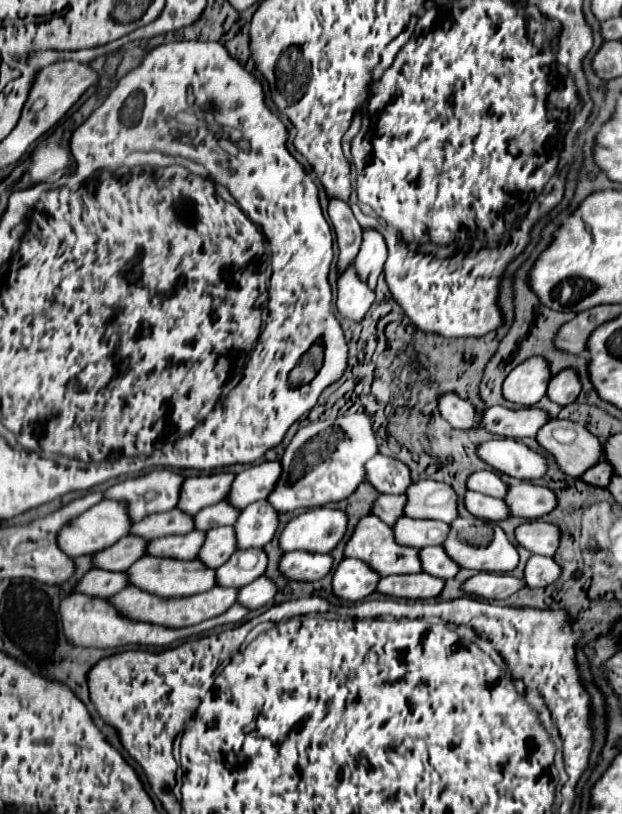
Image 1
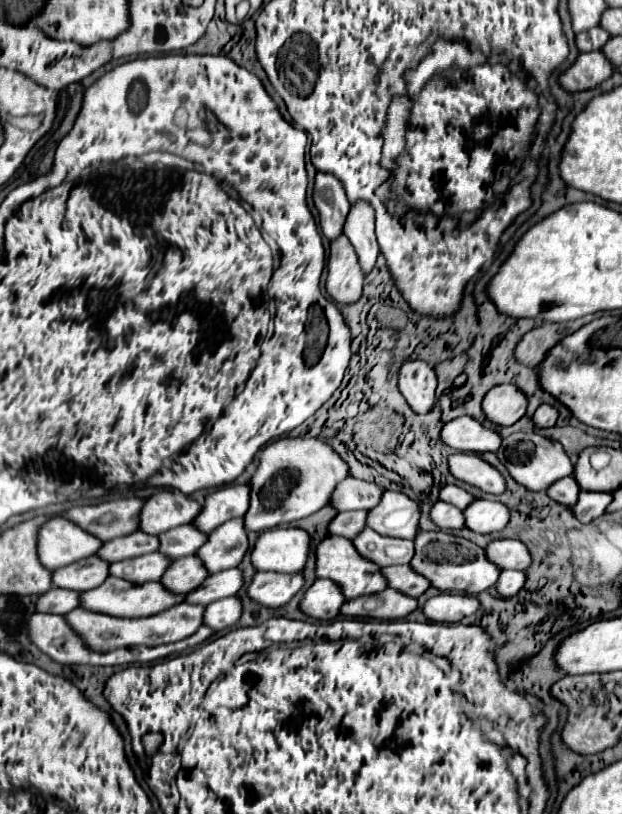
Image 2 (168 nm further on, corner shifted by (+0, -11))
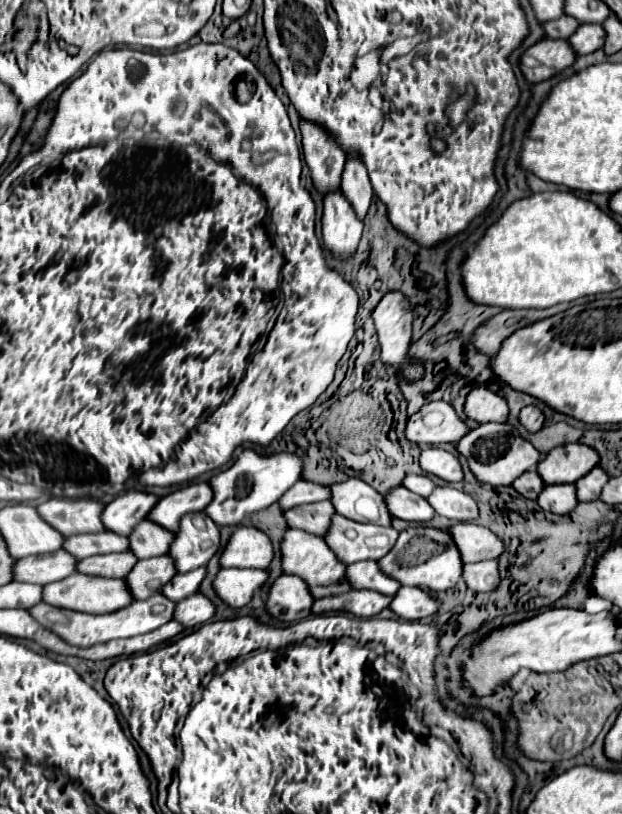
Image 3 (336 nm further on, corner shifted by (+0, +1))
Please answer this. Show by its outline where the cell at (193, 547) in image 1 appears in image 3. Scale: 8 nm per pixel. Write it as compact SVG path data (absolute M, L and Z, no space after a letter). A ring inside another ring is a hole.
M129 551L123 553L111 553L111 555L95 555L95 557L87 557L81 559L77 563L77 573L83 575L93 575L93 577L123 577L127 575L127 571L131 571L131 567L137 563L135 557L131 557Z

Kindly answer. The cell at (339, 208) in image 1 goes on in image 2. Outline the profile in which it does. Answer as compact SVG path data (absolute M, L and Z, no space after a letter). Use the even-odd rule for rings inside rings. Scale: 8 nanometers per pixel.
M317 173L315 189L313 189L313 203L319 211L319 225L321 233L331 241L339 239L345 229L345 219L349 215L349 201L345 197L343 185L327 173Z

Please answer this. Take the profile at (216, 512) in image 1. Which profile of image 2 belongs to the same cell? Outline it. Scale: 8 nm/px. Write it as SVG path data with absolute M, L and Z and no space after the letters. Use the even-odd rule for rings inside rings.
M183 525L159 535L159 539L163 539L163 547L159 551L171 555L173 559L179 559L195 555L203 547L203 543L207 543L209 533L199 531L195 525Z

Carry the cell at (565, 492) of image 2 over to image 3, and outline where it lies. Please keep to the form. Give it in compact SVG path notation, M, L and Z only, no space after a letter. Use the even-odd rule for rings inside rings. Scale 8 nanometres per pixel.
M535 469L525 471L523 475L519 475L511 487L525 499L535 499L535 495L539 495L539 487L543 487L543 481L539 479L539 475L535 475Z

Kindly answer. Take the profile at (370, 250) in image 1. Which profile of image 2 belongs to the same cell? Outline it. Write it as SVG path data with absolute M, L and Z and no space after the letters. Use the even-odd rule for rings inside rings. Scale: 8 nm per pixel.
M359 201L351 205L345 223L345 235L355 247L363 275L369 275L379 257L379 243L375 237L375 211L369 203Z

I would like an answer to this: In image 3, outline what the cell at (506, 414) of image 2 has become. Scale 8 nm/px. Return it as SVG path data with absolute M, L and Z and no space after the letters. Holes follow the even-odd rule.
M477 387L465 399L465 415L477 423L489 423L489 421L505 423L509 407L503 397L491 393L485 387Z

